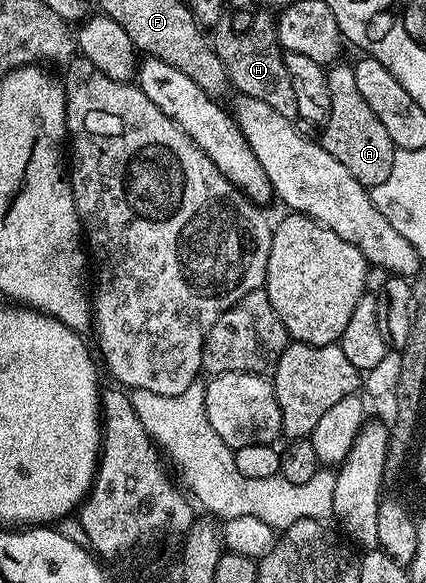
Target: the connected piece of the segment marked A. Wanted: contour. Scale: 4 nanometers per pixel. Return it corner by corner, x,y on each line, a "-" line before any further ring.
337,61
327,68
328,88
330,89
330,117
322,125
324,131
318,135
318,142
366,189
382,185
386,177
390,177
390,169
394,169
394,153
396,146
390,141
382,121
370,109
370,104
362,98
354,78
354,66
351,62

